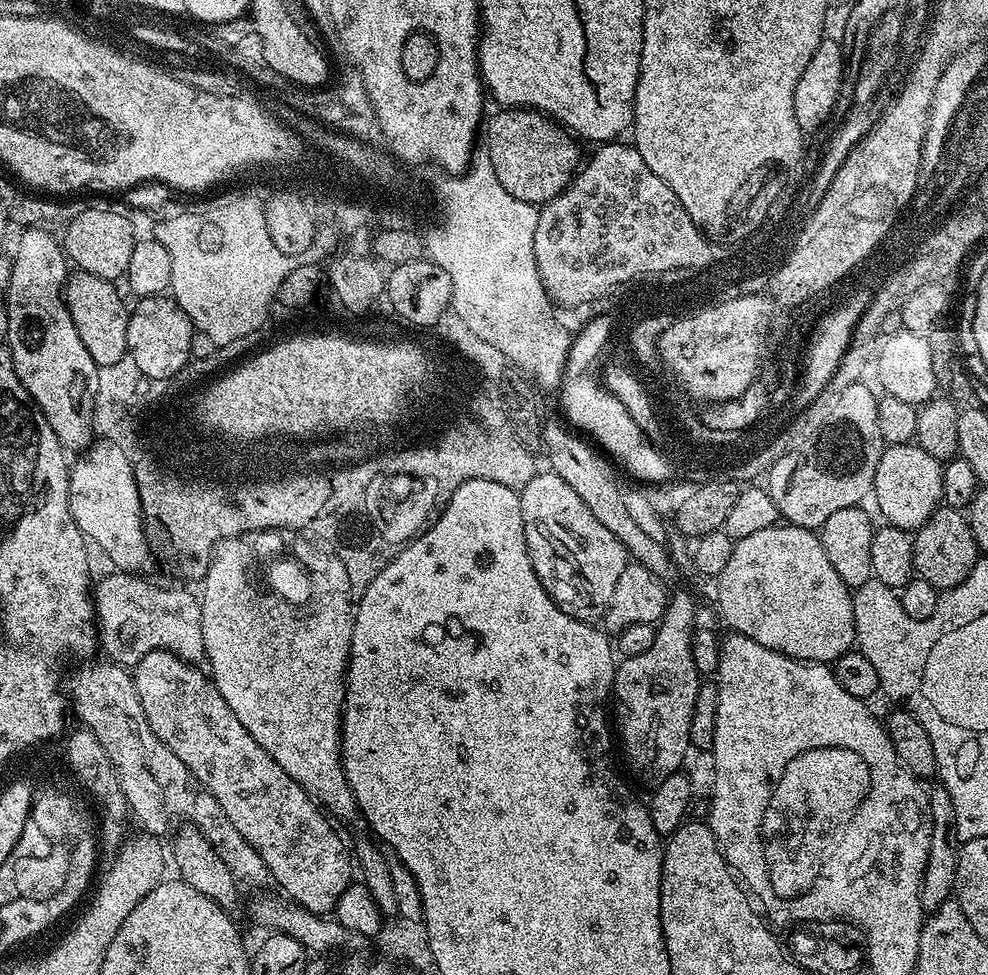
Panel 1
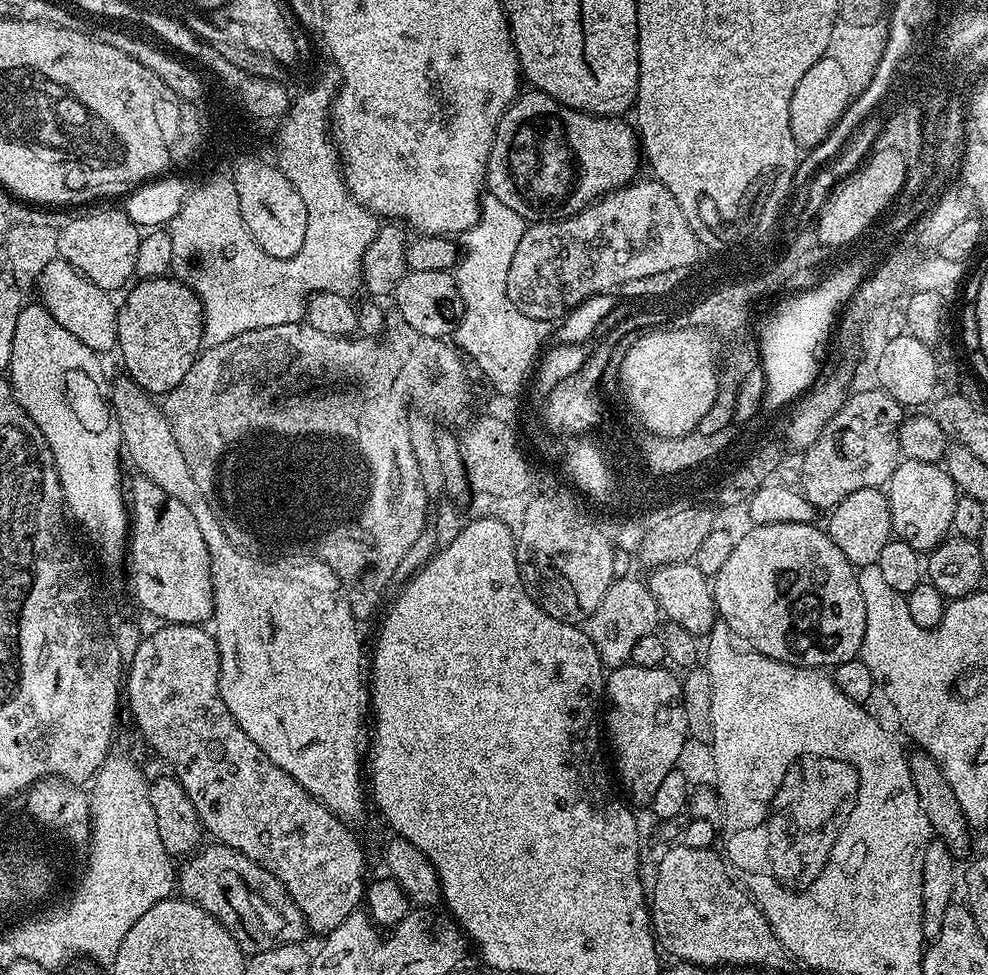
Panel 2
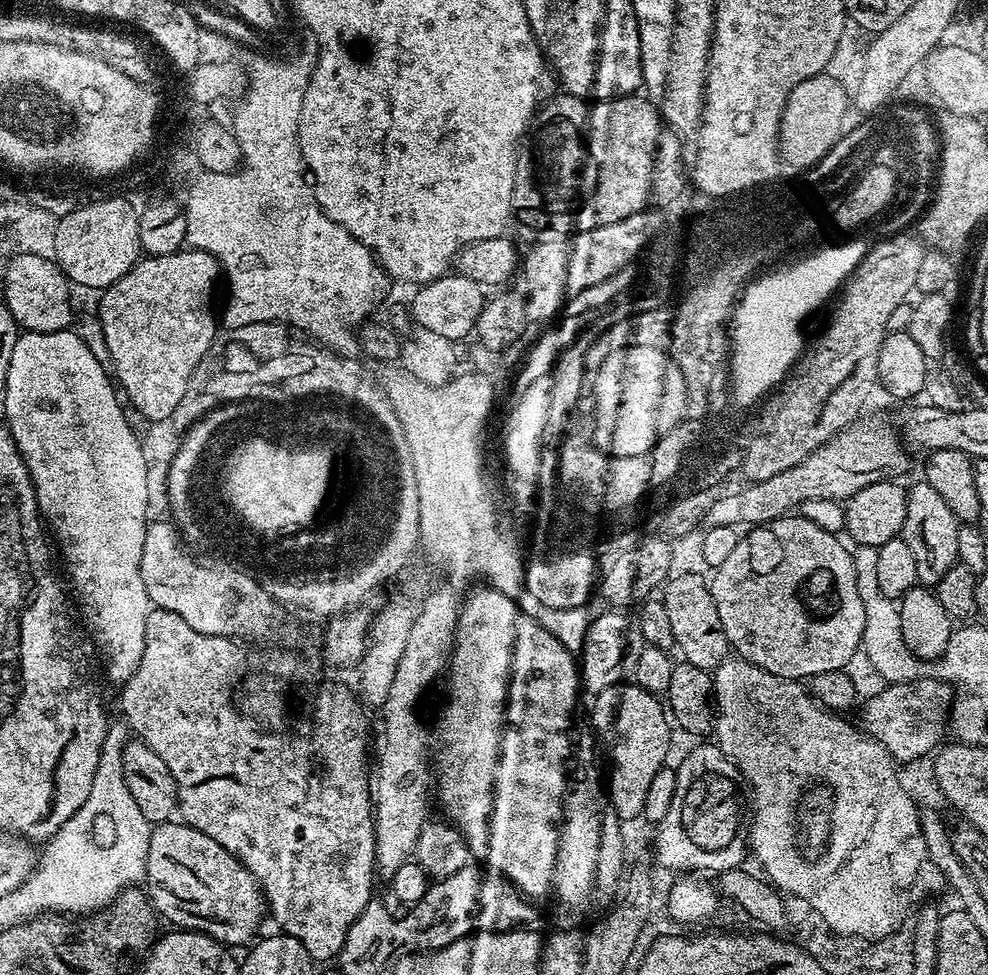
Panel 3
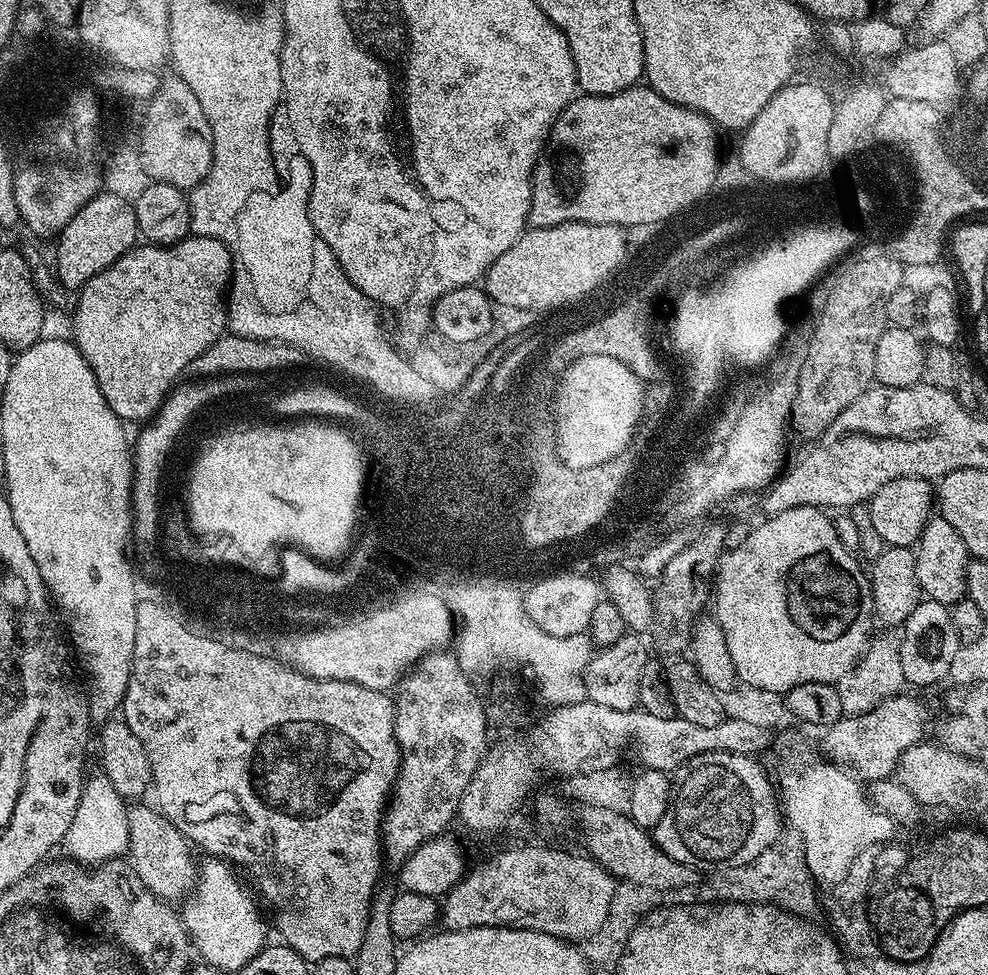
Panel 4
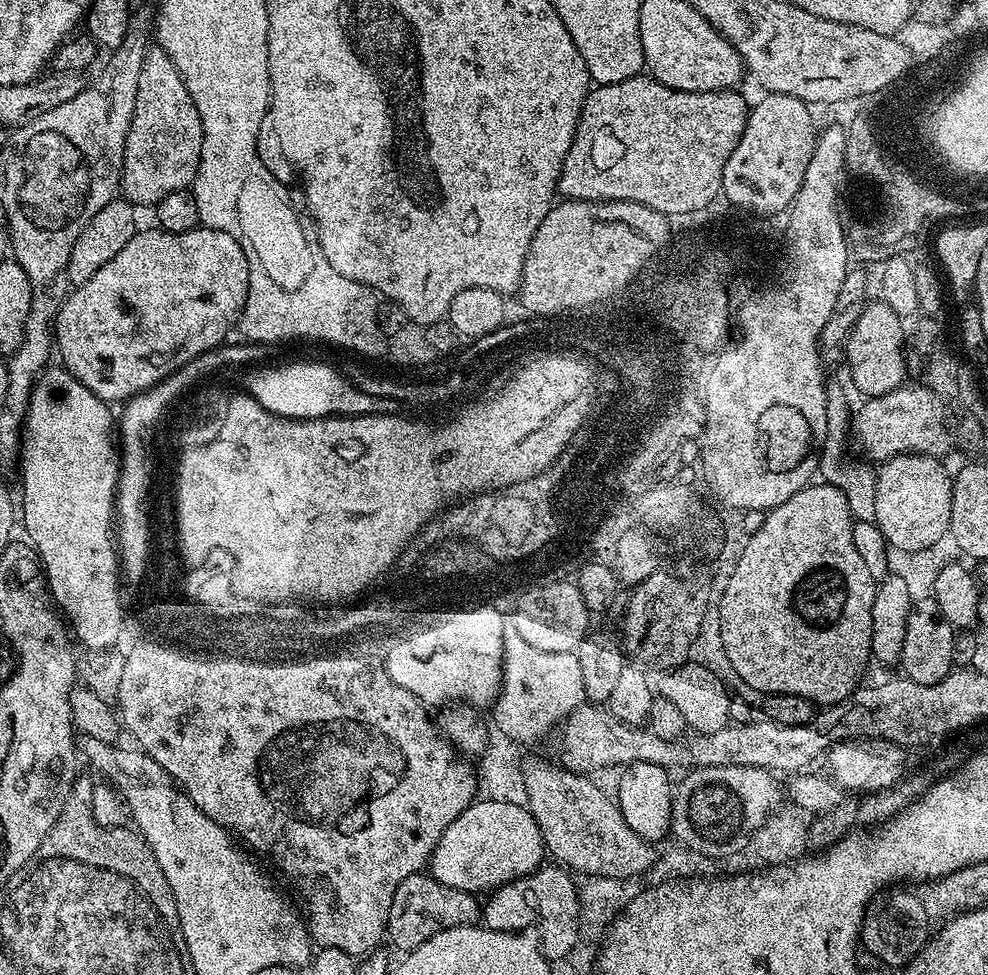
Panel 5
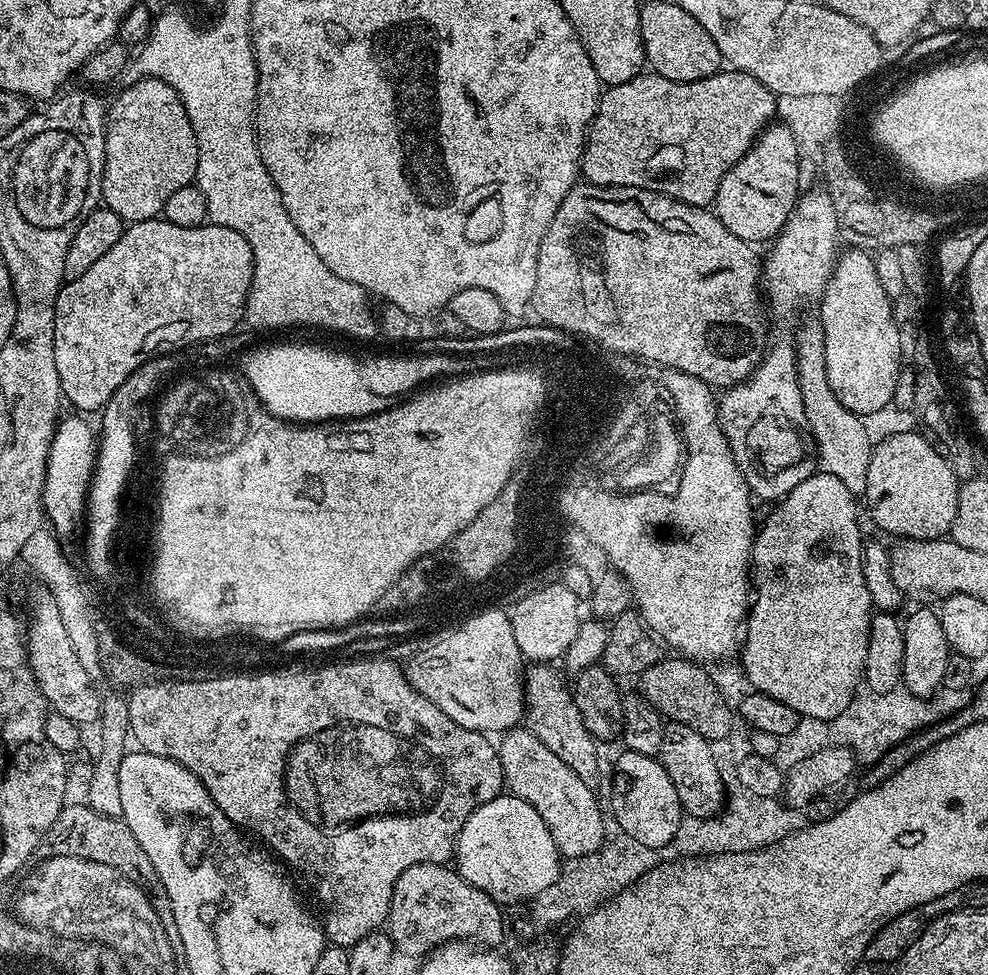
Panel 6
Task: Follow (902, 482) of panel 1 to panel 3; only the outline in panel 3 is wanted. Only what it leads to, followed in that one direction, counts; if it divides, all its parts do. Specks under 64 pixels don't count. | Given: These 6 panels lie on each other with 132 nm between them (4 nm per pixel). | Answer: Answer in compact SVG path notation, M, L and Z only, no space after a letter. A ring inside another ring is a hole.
M917 482L906 492L908 501L906 502L906 518L904 519L904 530L902 538L906 546L910 546L910 551L914 557L914 570L916 571L917 581L924 586L934 586L958 563L958 530L961 521L946 506L946 501L935 492L934 486L923 482Z

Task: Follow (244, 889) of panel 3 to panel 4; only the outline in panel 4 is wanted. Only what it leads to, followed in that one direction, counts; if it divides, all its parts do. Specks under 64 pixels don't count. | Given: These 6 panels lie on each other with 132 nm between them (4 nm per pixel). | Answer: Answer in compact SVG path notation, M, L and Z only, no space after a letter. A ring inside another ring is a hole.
M144 802L129 805L127 825L130 829L128 856L147 888L167 902L176 902L189 895L198 880L198 866L192 856L193 847L185 835L159 809L150 808Z

